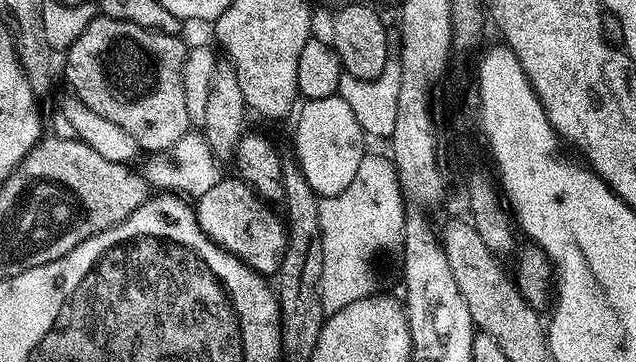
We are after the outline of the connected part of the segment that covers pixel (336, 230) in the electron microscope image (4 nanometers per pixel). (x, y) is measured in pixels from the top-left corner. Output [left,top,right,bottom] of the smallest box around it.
[319,155,405,314]

